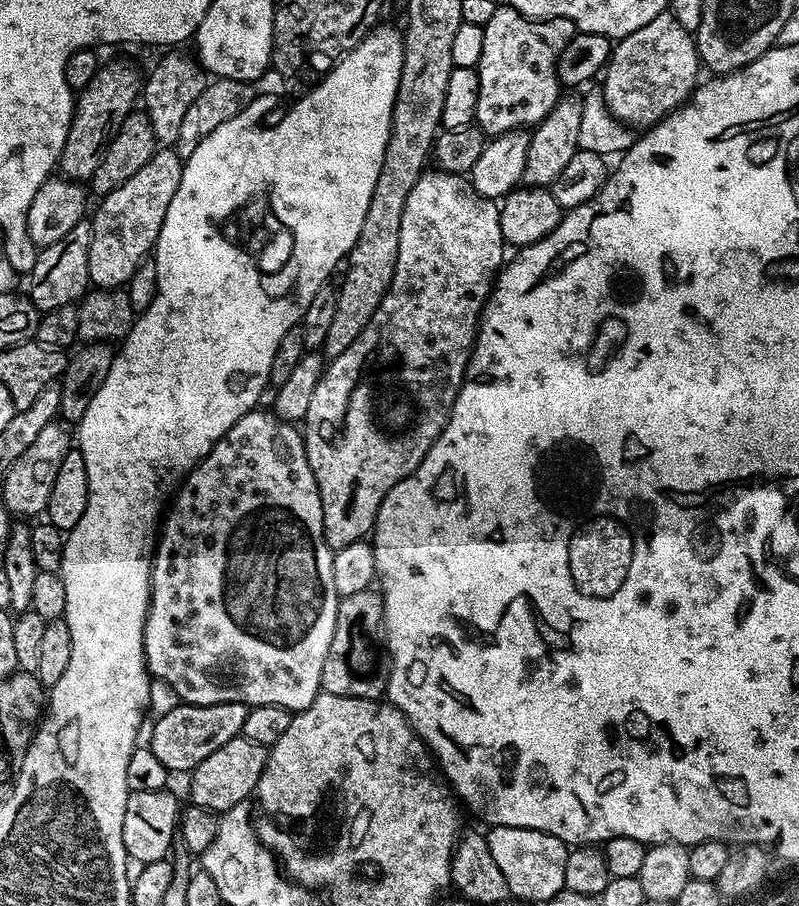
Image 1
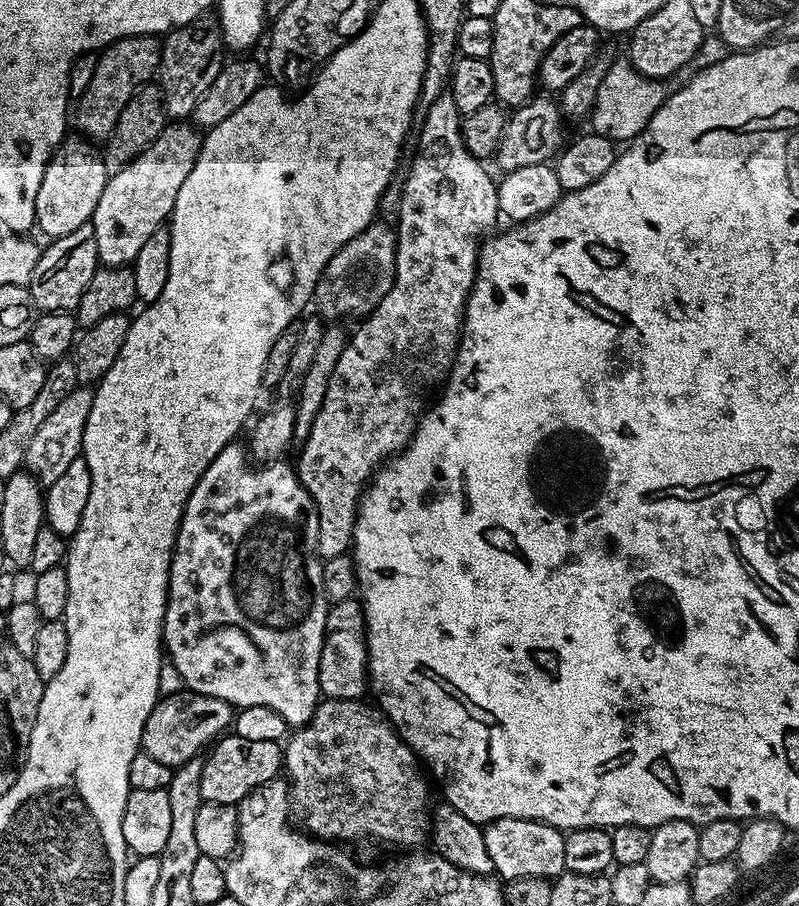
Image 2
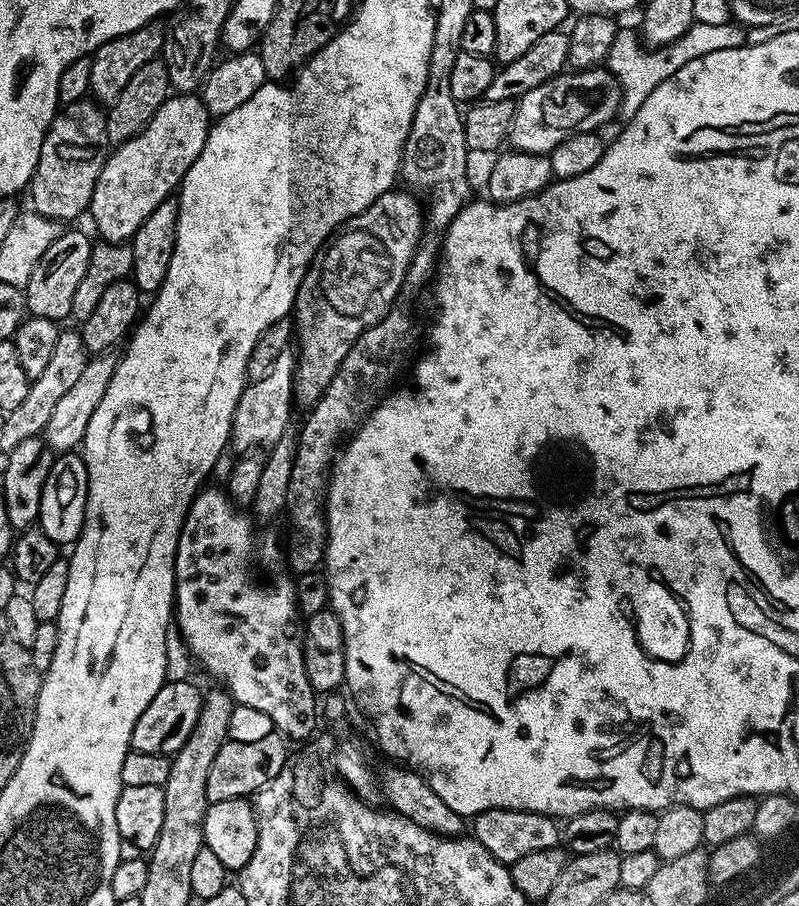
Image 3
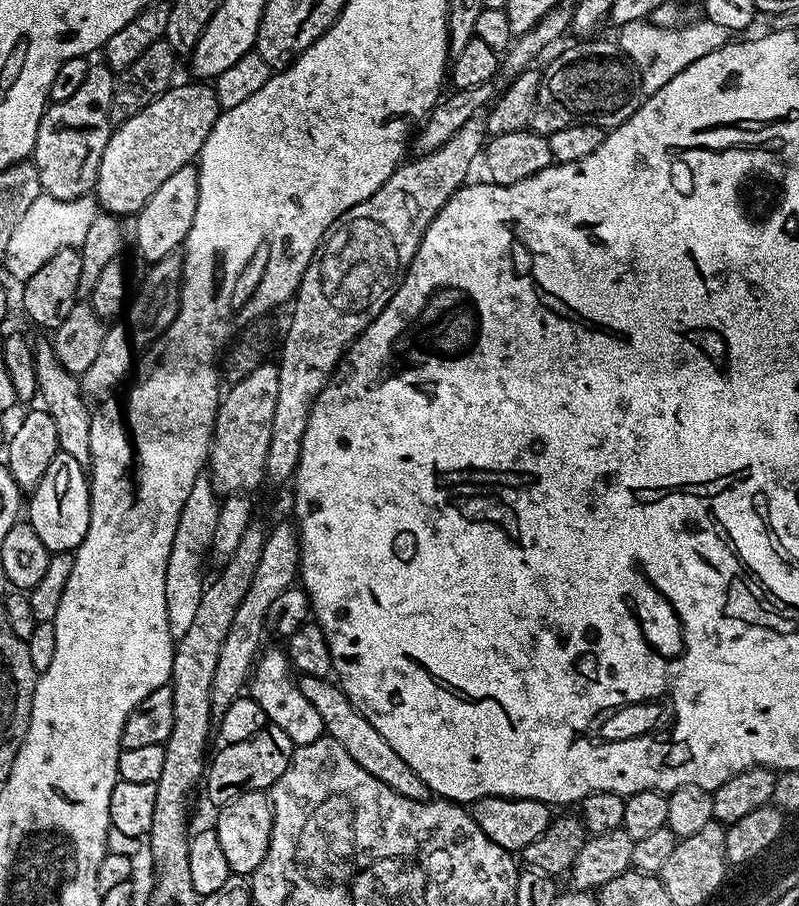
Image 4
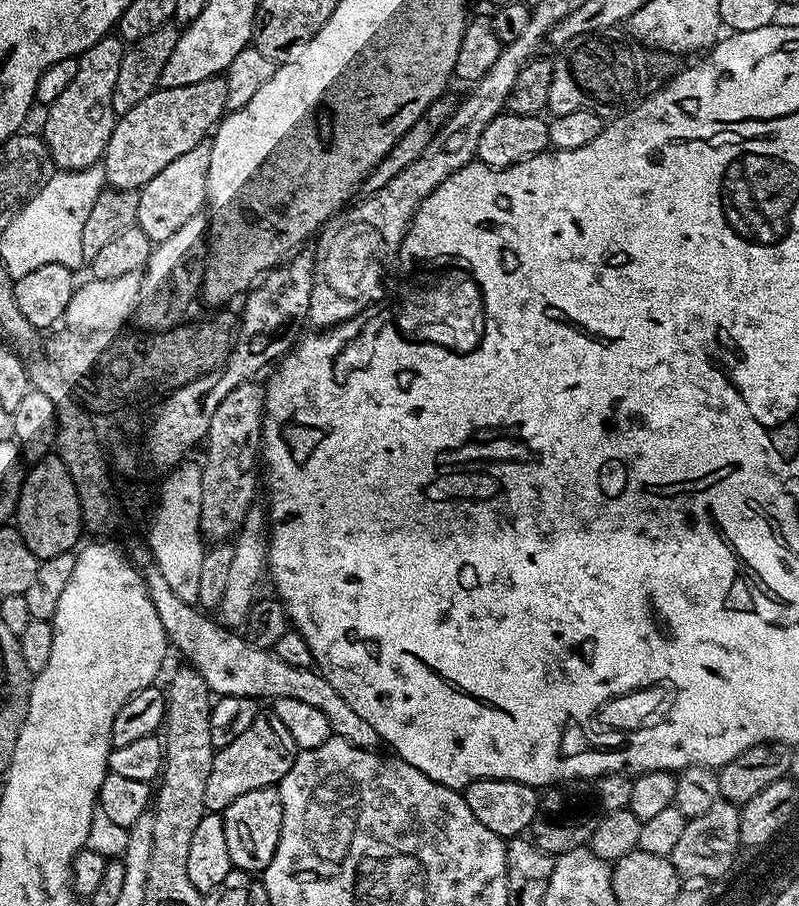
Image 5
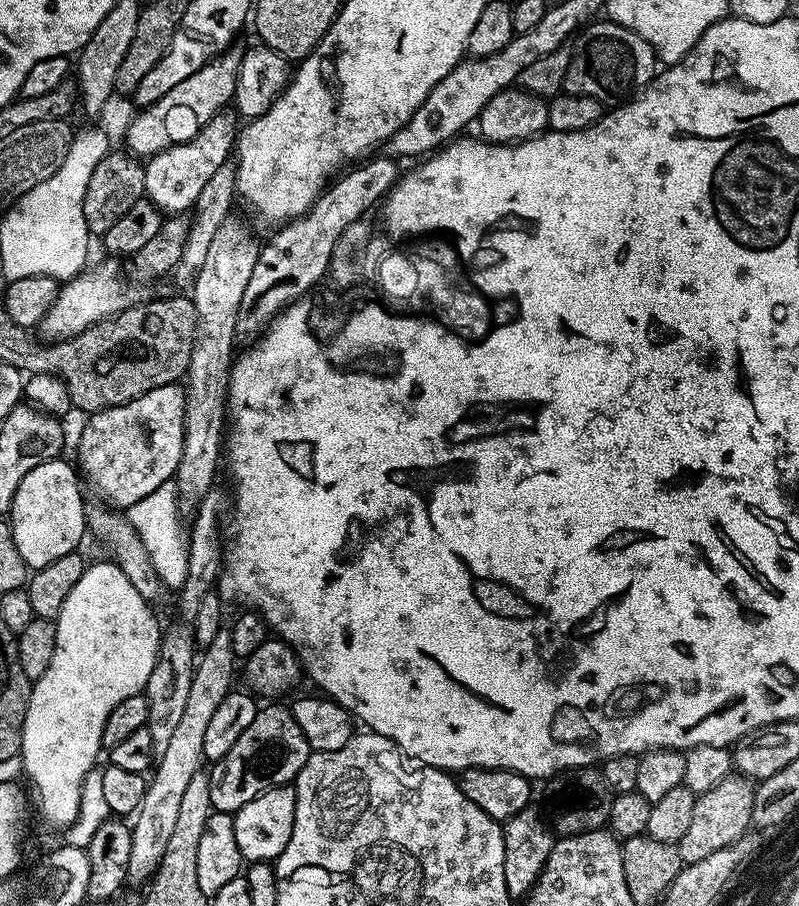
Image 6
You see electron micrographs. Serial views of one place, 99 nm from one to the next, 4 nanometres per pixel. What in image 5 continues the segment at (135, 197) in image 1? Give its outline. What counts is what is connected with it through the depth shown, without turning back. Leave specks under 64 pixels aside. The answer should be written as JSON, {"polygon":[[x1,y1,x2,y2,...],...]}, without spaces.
{"polygon":[[223,75,211,76,202,82,190,82,190,86,177,88,157,87,134,110,123,113,117,119,114,130,110,134,110,142,102,157,104,179,116,190,139,190,143,188,154,174,166,170,174,158,186,154,186,150,194,150,194,146,205,143,206,137,220,123,226,112,226,82]]}

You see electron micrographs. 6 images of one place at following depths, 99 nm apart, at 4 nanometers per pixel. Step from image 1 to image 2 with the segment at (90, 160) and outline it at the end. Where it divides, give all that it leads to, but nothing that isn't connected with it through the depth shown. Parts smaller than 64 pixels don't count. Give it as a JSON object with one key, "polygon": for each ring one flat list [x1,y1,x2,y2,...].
{"polygon":[[127,36,115,40,97,55,94,78,90,78,90,86,74,104,74,128,76,124,80,131,77,133,81,137,92,142,107,141,118,122,118,114,126,110,126,102,130,102,136,91,157,75,160,67,160,46,161,41,154,36]]}

